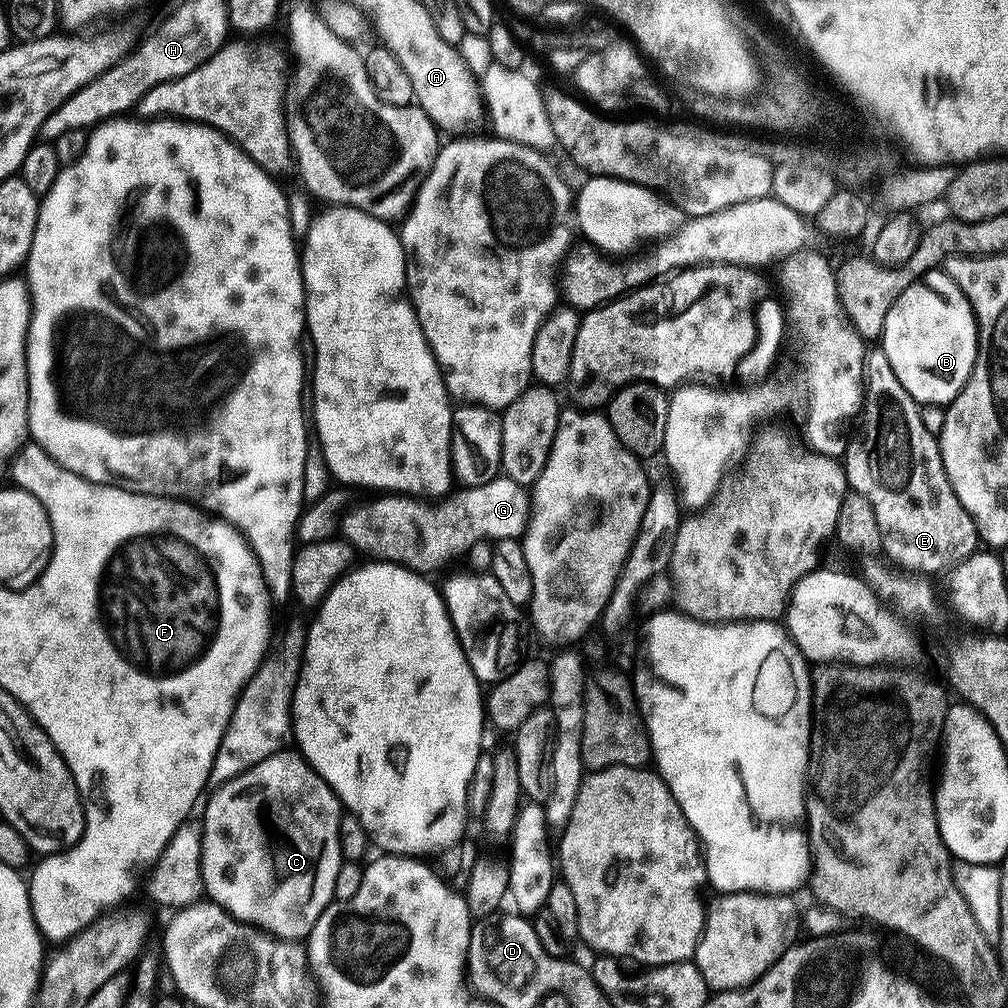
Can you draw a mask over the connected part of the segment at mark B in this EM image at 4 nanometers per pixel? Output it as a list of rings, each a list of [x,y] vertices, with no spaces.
[[[933,270],[906,286],[906,290],[902,290],[899,303],[916,305],[913,308],[894,306],[888,311],[884,319],[882,351],[886,354],[898,382],[902,382],[904,389],[915,398],[917,404],[947,406],[966,386],[976,361],[978,333],[976,316],[970,302],[964,298],[962,290],[949,278],[947,272]]]

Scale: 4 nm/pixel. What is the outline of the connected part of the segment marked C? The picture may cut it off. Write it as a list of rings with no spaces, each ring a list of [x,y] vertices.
[[[281,750],[260,759],[257,764],[245,767],[245,772],[237,771],[231,780],[223,781],[220,789],[208,800],[204,808],[202,831],[200,833],[200,873],[204,883],[204,892],[211,903],[224,909],[233,919],[253,929],[267,932],[269,936],[285,942],[300,942],[312,933],[312,928],[325,908],[334,900],[334,878],[338,878],[338,870],[342,867],[340,843],[338,842],[338,826],[342,815],[340,799],[336,797],[331,786],[317,774],[299,751]]]

